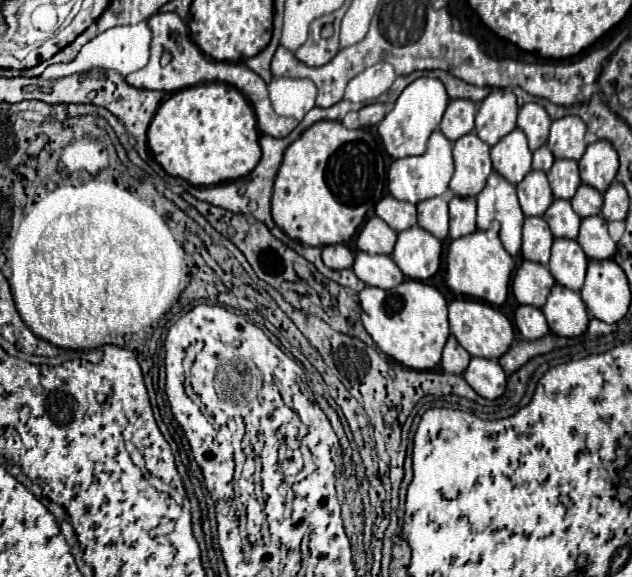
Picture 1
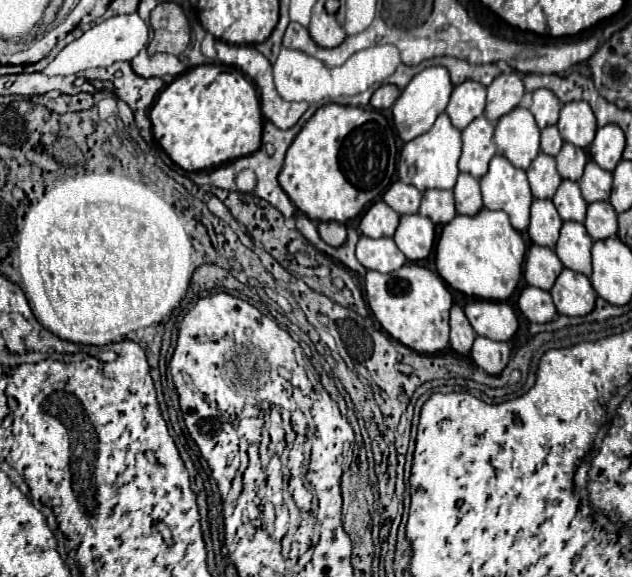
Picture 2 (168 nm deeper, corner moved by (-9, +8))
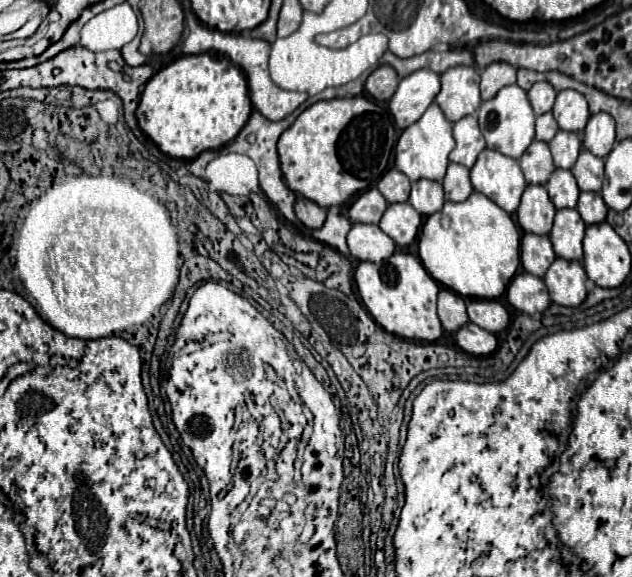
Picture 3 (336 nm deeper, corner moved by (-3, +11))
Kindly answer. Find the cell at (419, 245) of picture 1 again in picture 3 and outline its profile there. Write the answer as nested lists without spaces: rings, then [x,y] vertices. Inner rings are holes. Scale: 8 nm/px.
[[[409,203],[389,205],[387,211],[383,213],[381,221],[379,221],[379,227],[399,247],[405,247],[405,245],[409,245],[409,243],[415,241],[419,225],[421,225],[421,215]]]

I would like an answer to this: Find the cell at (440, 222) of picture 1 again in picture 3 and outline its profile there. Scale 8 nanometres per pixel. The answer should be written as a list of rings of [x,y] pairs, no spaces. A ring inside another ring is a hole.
[[[419,179],[419,181],[411,183],[409,203],[413,205],[413,209],[417,209],[417,213],[421,213],[425,217],[435,213],[445,203],[443,185],[437,181],[429,181],[429,179]]]

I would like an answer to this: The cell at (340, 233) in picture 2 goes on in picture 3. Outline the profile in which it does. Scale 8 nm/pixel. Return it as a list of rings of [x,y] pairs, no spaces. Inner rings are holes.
[[[297,195],[297,201],[295,201],[295,215],[309,229],[317,229],[325,221],[325,209],[301,195]]]

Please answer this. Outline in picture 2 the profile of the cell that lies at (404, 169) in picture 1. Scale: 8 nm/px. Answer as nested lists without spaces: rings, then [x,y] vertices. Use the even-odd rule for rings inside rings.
[[[441,114],[429,132],[425,132],[423,136],[417,136],[415,140],[403,146],[401,158],[399,158],[399,178],[405,184],[419,188],[421,192],[429,188],[451,190],[459,176],[459,168],[457,168],[459,156],[461,156],[461,132],[451,124],[447,114]]]

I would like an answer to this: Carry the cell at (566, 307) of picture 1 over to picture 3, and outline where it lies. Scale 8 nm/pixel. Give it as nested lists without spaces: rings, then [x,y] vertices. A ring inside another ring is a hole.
[[[557,257],[547,269],[543,281],[549,289],[553,303],[575,307],[581,305],[587,297],[587,275],[579,261],[567,261],[563,257]]]

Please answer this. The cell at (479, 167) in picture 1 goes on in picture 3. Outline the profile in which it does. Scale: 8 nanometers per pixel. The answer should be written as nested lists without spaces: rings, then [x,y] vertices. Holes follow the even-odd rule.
[[[467,115],[453,123],[453,139],[455,149],[449,153],[449,161],[461,163],[465,167],[471,167],[477,161],[477,155],[485,149],[485,139],[479,131],[475,115]]]

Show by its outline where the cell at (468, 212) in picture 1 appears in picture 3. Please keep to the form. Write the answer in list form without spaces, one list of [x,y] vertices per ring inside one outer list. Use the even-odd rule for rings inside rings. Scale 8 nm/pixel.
[[[449,163],[447,175],[443,179],[443,189],[445,189],[445,199],[449,201],[465,201],[473,193],[473,185],[469,179],[469,169],[465,165]]]

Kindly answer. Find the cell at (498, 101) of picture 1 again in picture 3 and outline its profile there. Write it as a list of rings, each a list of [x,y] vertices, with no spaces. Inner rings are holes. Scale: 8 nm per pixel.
[[[503,61],[487,65],[481,71],[481,99],[487,101],[487,99],[495,97],[495,93],[501,87],[513,85],[515,83],[515,73],[517,73],[517,69],[509,63],[503,63]]]

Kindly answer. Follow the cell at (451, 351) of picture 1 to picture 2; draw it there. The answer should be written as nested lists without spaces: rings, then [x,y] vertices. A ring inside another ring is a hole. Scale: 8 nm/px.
[[[455,304],[451,310],[451,340],[449,340],[451,348],[461,356],[469,356],[471,344],[475,342],[475,336],[477,334],[473,332],[469,320],[465,318],[461,306]]]

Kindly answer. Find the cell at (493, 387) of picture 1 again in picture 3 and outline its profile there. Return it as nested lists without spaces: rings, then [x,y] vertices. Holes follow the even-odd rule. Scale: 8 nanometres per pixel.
[[[471,321],[461,325],[461,329],[457,329],[455,343],[463,351],[467,351],[471,355],[489,355],[489,353],[493,353],[497,349],[495,335],[485,331],[485,329],[481,329],[479,325],[475,325]]]

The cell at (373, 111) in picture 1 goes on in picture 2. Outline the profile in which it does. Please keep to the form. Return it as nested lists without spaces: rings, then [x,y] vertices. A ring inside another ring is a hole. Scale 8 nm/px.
[[[385,84],[385,86],[377,88],[375,94],[371,96],[371,106],[375,110],[387,110],[395,104],[397,98],[399,98],[399,88],[395,88],[393,84]]]

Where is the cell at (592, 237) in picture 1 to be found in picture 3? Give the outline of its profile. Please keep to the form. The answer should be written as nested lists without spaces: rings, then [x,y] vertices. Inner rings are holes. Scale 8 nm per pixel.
[[[583,191],[577,201],[577,211],[587,225],[601,223],[607,217],[607,205],[599,193],[585,193]]]

